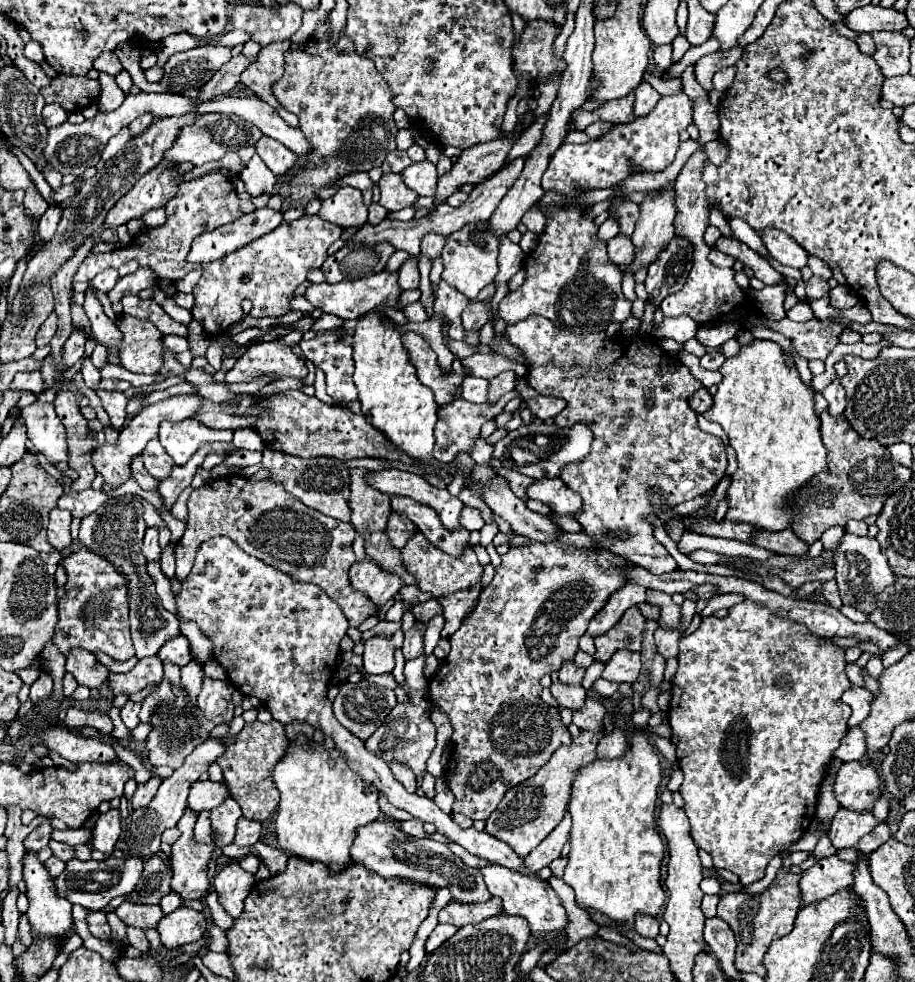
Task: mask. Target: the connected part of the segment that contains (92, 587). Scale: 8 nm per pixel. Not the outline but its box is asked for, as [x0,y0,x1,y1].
[54,548,134,662]

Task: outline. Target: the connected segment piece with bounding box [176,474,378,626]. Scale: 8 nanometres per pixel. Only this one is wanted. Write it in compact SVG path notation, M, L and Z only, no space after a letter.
M228 474L196 488L188 498L186 532L176 544L176 578L180 582L190 574L198 546L214 536L228 536L246 554L264 564L270 564L300 582L320 586L340 606L350 626L360 626L362 620L378 612L378 606L364 594L354 592L348 582L348 570L356 562L352 552L356 532L352 524L332 520L330 516L304 506L280 484L270 480L250 484L244 476Z

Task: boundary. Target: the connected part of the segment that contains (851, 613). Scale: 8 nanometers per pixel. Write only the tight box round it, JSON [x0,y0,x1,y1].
[839,605,869,623]

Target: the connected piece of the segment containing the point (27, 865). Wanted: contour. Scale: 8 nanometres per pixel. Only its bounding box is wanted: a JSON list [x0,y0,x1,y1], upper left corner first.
[22,852,82,954]

